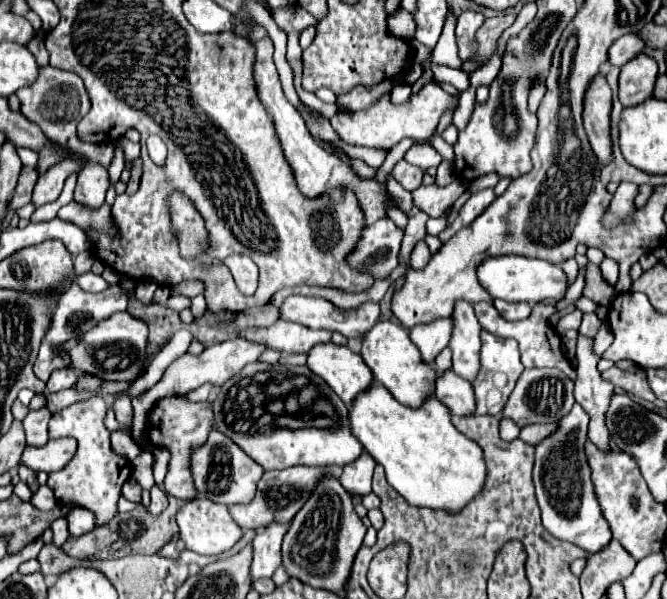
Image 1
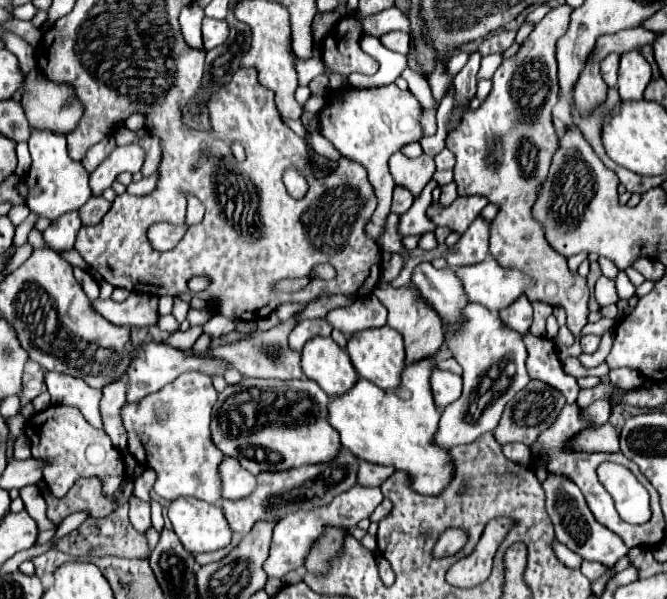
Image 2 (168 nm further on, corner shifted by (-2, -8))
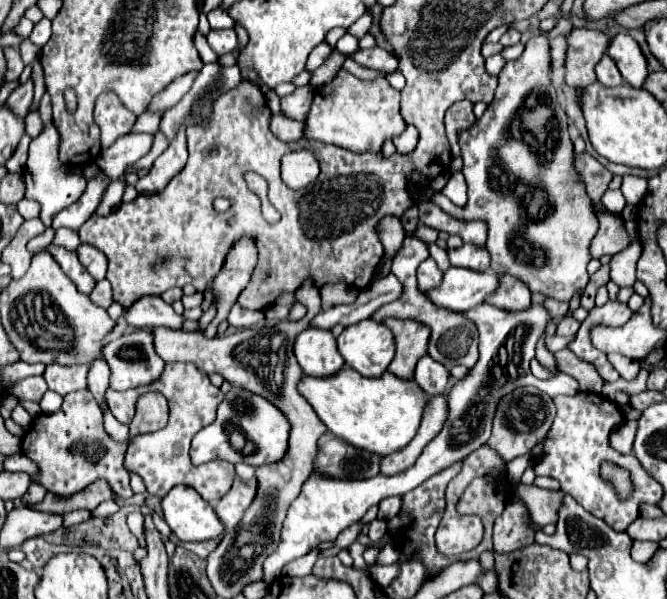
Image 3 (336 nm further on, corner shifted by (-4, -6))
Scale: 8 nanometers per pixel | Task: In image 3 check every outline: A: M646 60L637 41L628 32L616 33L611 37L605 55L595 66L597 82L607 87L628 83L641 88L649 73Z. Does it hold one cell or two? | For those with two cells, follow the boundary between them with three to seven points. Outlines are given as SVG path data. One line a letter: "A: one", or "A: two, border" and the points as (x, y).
A: two, border (605, 55), (615, 64), (624, 82)

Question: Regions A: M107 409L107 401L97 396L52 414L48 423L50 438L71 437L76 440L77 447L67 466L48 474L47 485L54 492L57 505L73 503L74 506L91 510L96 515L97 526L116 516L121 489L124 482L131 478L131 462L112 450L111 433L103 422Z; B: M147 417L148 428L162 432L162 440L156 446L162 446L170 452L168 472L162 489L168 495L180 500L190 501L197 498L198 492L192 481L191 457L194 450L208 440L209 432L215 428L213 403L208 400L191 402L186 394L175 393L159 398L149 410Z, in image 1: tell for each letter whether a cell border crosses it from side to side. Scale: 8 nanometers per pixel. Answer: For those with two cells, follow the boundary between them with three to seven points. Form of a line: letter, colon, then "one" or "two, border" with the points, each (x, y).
A: one
B: one

